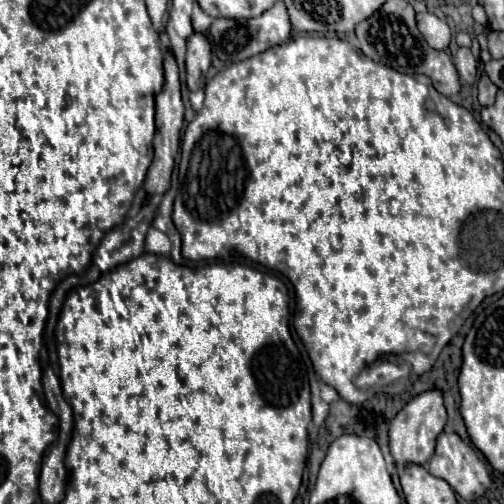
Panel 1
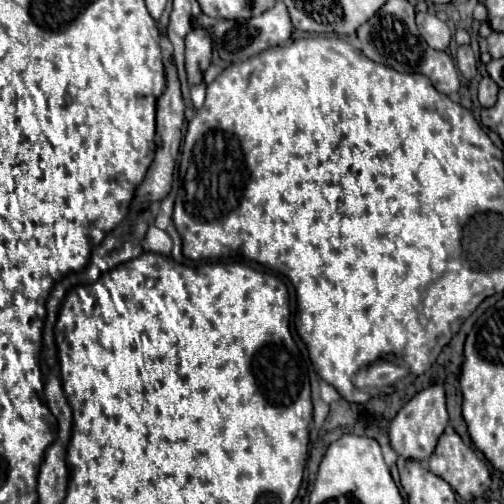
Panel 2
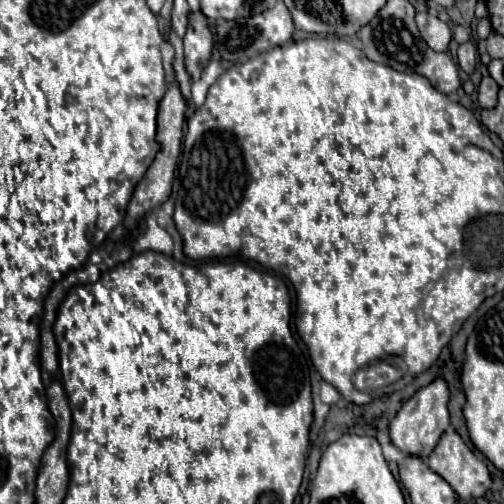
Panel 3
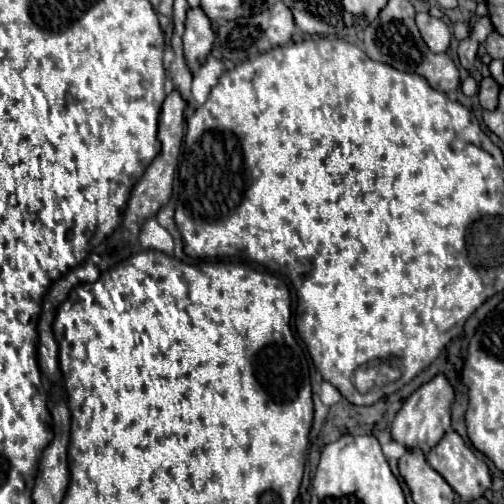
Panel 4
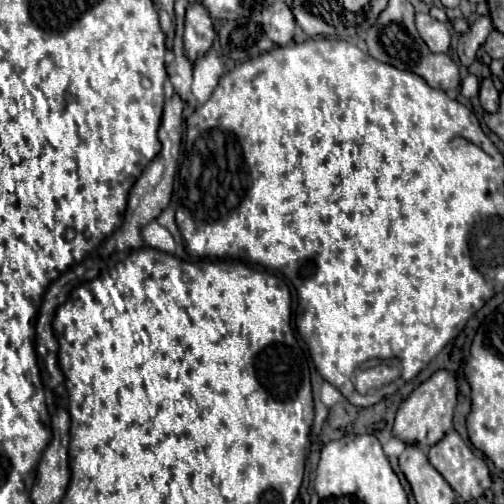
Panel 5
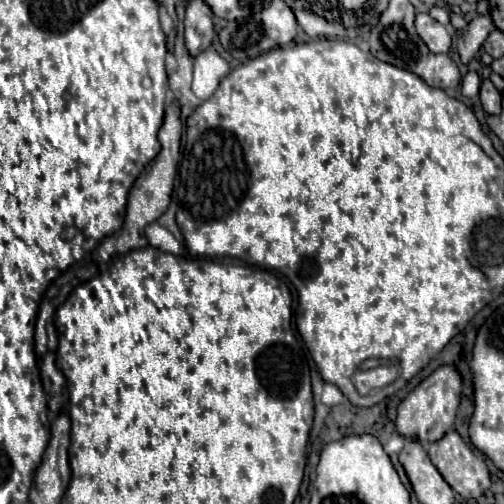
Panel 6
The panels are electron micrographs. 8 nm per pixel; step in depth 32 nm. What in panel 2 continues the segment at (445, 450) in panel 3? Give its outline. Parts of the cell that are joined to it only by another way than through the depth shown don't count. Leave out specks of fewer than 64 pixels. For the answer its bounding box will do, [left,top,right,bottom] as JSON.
[428,430,492,500]

